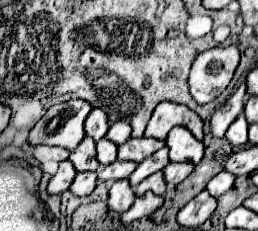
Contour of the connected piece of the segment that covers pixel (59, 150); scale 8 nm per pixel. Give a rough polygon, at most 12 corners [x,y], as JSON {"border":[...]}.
{"border":[[37,145],[33,157],[39,163],[65,161],[71,151],[63,147]]}

